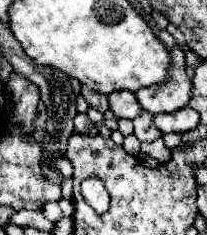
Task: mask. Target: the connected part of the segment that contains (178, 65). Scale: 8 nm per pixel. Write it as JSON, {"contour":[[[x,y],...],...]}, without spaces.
{"contour":[[[167,29],[159,31],[161,41],[169,47],[172,64],[169,71],[169,83],[161,87],[145,87],[135,93],[139,105],[147,109],[151,115],[171,113],[185,107],[191,99],[191,81],[186,73],[185,54],[175,43],[173,35]]]}

